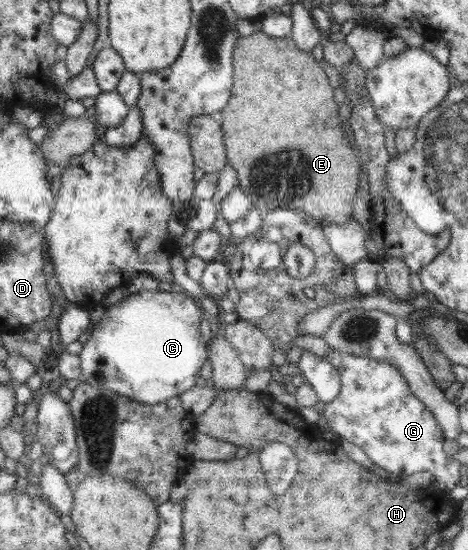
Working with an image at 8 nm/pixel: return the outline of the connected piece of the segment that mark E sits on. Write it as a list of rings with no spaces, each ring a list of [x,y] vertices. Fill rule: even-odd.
[[[256,29],[251,35],[240,36],[237,40],[237,45],[233,52],[233,75],[232,98],[220,111],[218,119],[224,135],[223,143],[227,152],[227,162],[238,173],[239,187],[248,196],[252,205],[262,209],[264,212],[269,210],[292,210],[292,212],[306,213],[317,219],[325,228],[332,225],[346,225],[350,220],[353,220],[352,202],[356,197],[356,190],[358,190],[358,175],[360,174],[361,163],[358,156],[356,156],[356,151],[348,143],[346,131],[342,127],[338,115],[339,106],[334,101],[333,88],[328,83],[328,77],[324,73],[322,64],[317,62],[310,52],[300,50],[290,36],[272,38],[265,32]]]

